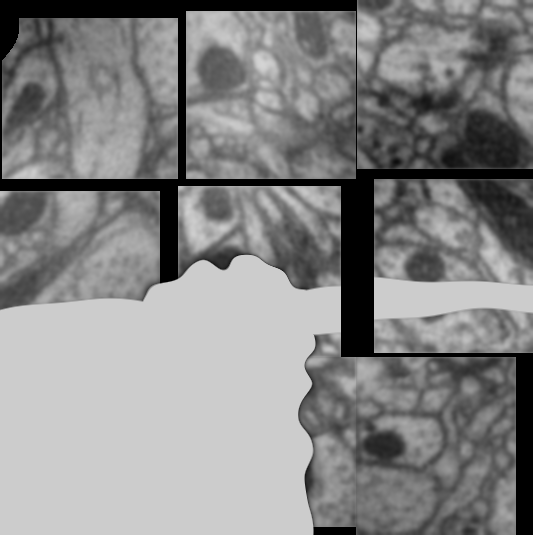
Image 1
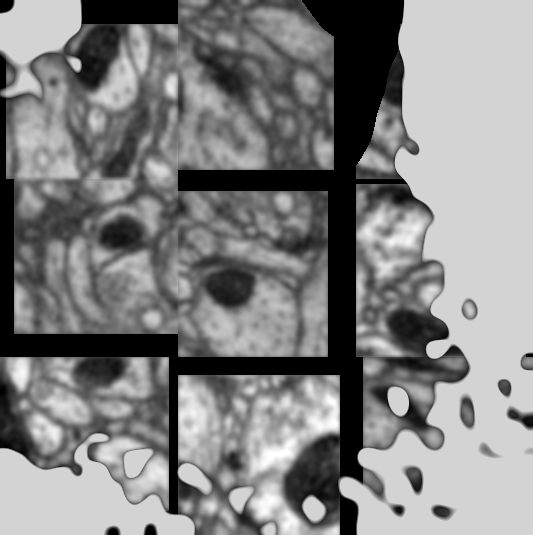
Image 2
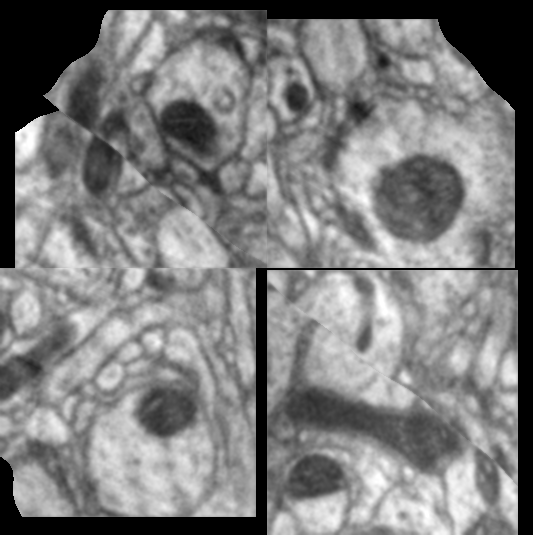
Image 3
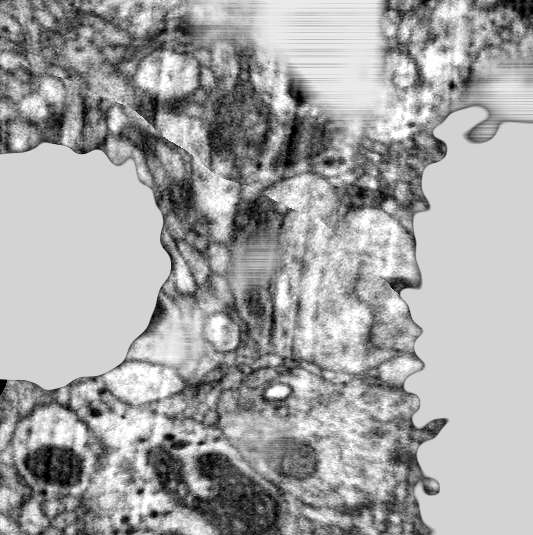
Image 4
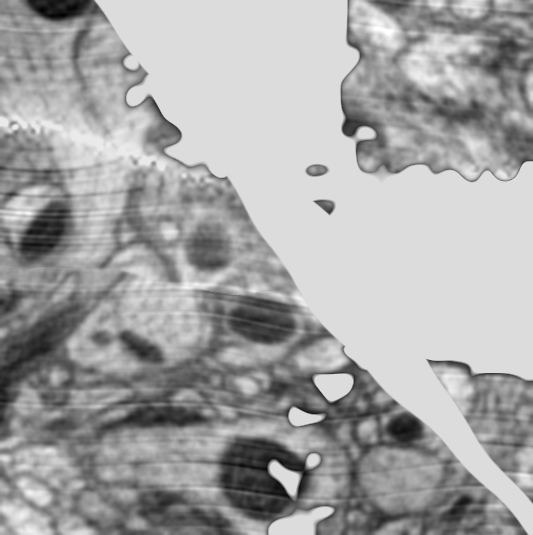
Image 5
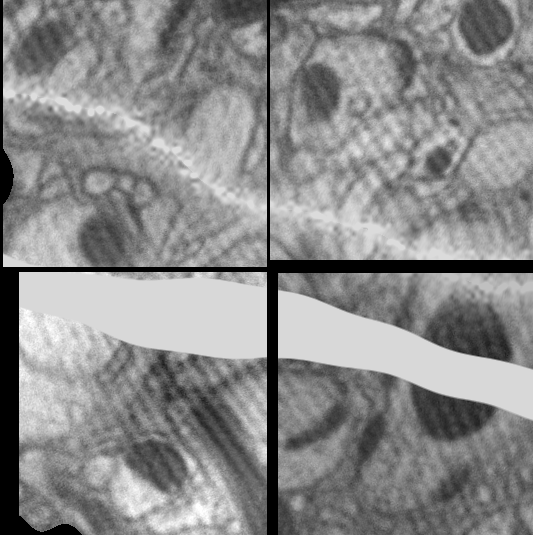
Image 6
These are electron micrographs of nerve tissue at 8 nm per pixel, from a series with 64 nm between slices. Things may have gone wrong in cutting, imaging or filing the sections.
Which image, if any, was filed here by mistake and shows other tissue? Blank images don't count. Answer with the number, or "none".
4

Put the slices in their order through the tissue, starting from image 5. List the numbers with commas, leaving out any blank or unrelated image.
5, 1, 2, 6, 3

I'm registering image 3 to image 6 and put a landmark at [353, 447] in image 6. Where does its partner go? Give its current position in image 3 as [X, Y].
[397, 294]

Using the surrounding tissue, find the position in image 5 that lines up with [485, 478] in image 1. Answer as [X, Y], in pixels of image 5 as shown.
[509, 444]

